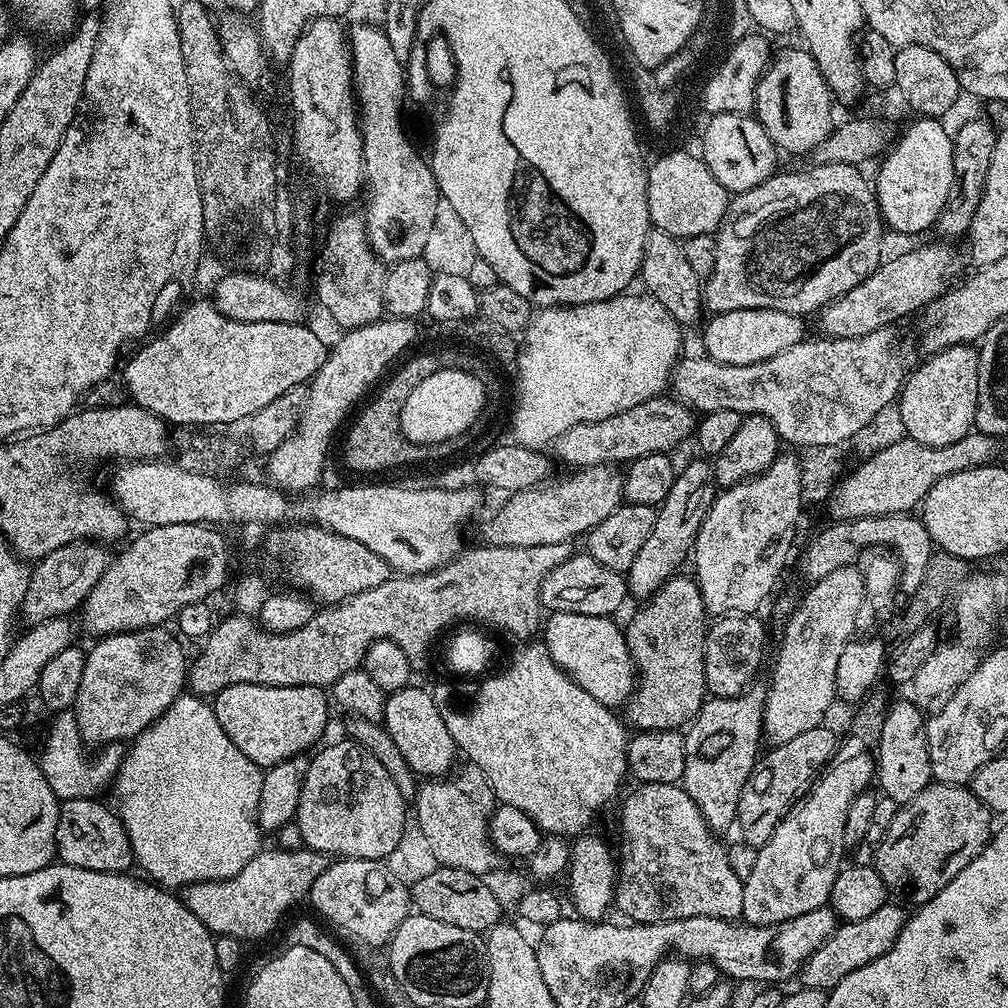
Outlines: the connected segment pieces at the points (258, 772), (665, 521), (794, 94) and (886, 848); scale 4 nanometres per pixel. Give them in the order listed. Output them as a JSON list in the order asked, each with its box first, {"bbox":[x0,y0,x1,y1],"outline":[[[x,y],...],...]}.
[{"bbox":[114,694,264,890],"outline":[[[181,694],[131,744],[114,781],[114,811],[130,838],[132,859],[138,868],[140,864],[139,871],[149,881],[169,890],[198,882],[228,880],[238,874],[262,848],[256,815],[264,772],[226,738],[226,730],[222,730],[211,703],[195,694]]]},{"bbox":[626,459,718,602],"outline":[[[707,459],[692,460],[685,468],[681,467],[676,474],[674,486],[670,486],[670,494],[659,505],[654,522],[654,530],[650,530],[642,550],[638,550],[638,558],[634,558],[634,566],[626,573],[629,597],[637,596],[640,602],[653,596],[665,580],[671,580],[681,571],[684,559],[696,547],[696,535],[708,513],[708,507],[716,501],[718,485],[716,469]]]},{"bbox":[754,47,834,154],"outline":[[[803,47],[784,48],[781,52],[779,49],[773,55],[768,68],[760,76],[756,87],[754,115],[766,130],[766,134],[770,134],[772,143],[781,153],[804,152],[804,154],[811,154],[819,144],[826,142],[826,138],[833,130],[832,104],[834,105],[834,97],[828,88],[822,70],[818,70],[818,62],[814,62],[814,58]]]},{"bbox":[874,782,994,906],"outline":[[[935,782],[928,785],[918,794],[909,800],[897,811],[894,822],[890,822],[890,830],[880,839],[880,843],[874,848],[874,867],[877,874],[886,882],[889,893],[905,896],[908,900],[913,900],[913,905],[919,906],[926,903],[946,882],[950,882],[978,854],[988,845],[988,841],[994,835],[993,813],[976,795],[971,787],[958,784],[937,784]]]}]

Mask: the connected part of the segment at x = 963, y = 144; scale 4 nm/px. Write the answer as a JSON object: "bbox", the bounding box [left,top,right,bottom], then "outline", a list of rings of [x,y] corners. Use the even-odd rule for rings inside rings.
{"bbox":[934,120,997,242],"outline":[[[968,120],[952,136],[952,153],[954,154],[954,183],[948,195],[946,206],[934,225],[939,239],[944,242],[956,242],[956,239],[967,237],[968,227],[974,222],[974,214],[978,210],[978,202],[982,202],[982,194],[986,186],[986,170],[990,170],[990,157],[994,154],[994,142],[996,141],[997,129],[992,128],[988,120]]]}

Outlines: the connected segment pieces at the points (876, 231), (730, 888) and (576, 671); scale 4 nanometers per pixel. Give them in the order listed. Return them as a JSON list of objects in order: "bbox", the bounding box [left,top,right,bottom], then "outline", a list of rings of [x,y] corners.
[{"bbox":[702,164,886,317],"outline":[[[812,164],[801,172],[777,171],[766,182],[754,186],[754,190],[746,190],[739,193],[731,201],[728,214],[724,223],[720,225],[715,233],[716,238],[716,261],[714,262],[714,274],[710,274],[702,284],[702,304],[709,313],[729,312],[730,310],[750,310],[751,308],[769,308],[770,310],[782,310],[786,314],[807,317],[808,312],[819,313],[821,308],[826,307],[830,302],[842,298],[858,282],[866,282],[870,274],[879,268],[882,263],[880,247],[883,246],[884,232],[886,225],[880,219],[880,203],[876,200],[876,193],[873,185],[859,172],[856,164]]]},{"bbox":[614,784,744,924],"outline":[[[640,784],[636,789],[625,795],[624,800],[624,864],[619,865],[618,879],[616,881],[616,895],[614,897],[614,908],[621,912],[621,917],[627,918],[629,921],[637,924],[652,924],[658,919],[656,908],[661,908],[663,915],[668,918],[679,918],[682,916],[717,916],[723,920],[739,921],[742,917],[742,890],[744,889],[744,881],[738,878],[738,874],[734,874],[734,870],[730,870],[730,862],[728,861],[727,847],[722,843],[719,844],[717,833],[713,832],[712,827],[706,822],[706,818],[702,818],[702,814],[698,810],[698,806],[694,806],[694,798],[690,798],[690,794],[686,794],[686,790],[680,784]]]},{"bbox":[542,612,638,710],"outline":[[[553,612],[543,621],[542,642],[548,647],[553,662],[571,680],[578,682],[590,698],[598,698],[602,706],[616,710],[631,698],[638,683],[638,673],[621,625],[614,621],[612,616]]]}]

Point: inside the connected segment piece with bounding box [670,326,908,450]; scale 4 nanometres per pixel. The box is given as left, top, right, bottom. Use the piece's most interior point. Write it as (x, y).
(821, 392)

